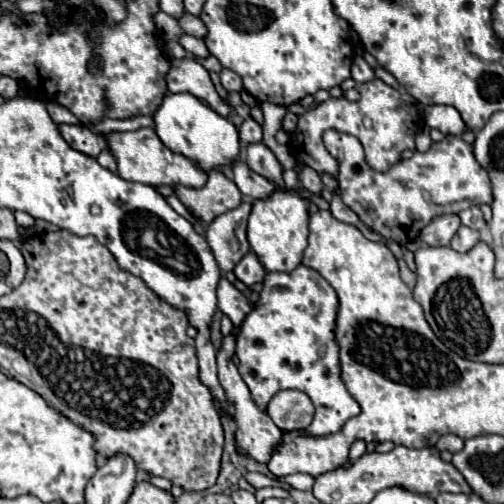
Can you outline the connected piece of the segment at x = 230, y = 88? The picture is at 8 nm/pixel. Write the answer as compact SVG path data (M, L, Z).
M222 68L220 84L224 86L226 92L242 92L242 78L236 72L228 70L228 68Z

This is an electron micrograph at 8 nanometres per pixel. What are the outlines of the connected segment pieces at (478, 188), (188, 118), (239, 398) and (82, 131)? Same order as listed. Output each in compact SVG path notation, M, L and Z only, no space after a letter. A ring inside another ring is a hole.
M328 130L324 132L324 146L338 162L338 184L344 204L382 238L390 238L390 232L406 232L412 240L436 216L459 214L473 204L492 204L488 172L476 162L472 144L466 144L460 136L446 136L442 142L434 142L428 152L414 150L412 158L396 162L386 172L376 172L368 166L356 136Z
M166 94L154 114L154 122L160 140L170 150L176 150L176 154L184 154L186 158L196 162L196 166L200 166L200 170L204 172L212 172L216 168L230 168L232 162L240 158L242 146L236 126L228 118L214 112L210 106L204 106L192 94Z
M230 332L228 336L222 336L222 346L216 352L216 362L218 362L218 376L220 376L220 384L226 390L226 398L230 400L230 412L234 414L234 422L236 422L236 442L238 448L244 450L250 458L254 458L256 462L268 462L268 458L272 458L272 450L276 450L276 446L280 446L280 438L282 438L282 430L268 418L268 414L260 412L258 406L252 402L250 398L250 390L244 384L244 380L240 378L236 366L232 364L232 356L234 356L234 348L236 348L236 336Z
M60 124L58 128L60 128L60 134L64 136L64 140L74 150L80 150L82 154L88 154L90 158L98 158L98 154L108 146L106 140L102 136L98 136L96 132L92 132L88 126Z

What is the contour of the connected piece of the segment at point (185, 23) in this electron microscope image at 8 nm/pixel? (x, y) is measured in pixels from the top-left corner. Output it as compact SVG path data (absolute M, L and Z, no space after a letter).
M184 14L180 20L180 26L182 26L182 30L186 32L186 34L190 34L190 36L194 36L194 38L204 38L206 34L208 34L208 30L206 30L206 26L204 26L204 22L198 18L198 16L192 16L192 14Z

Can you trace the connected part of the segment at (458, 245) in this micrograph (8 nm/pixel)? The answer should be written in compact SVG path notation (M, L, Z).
M460 226L460 230L456 232L456 236L452 238L452 248L460 254L472 250L472 246L476 246L476 242L480 242L480 234L476 230L470 230L466 226Z

